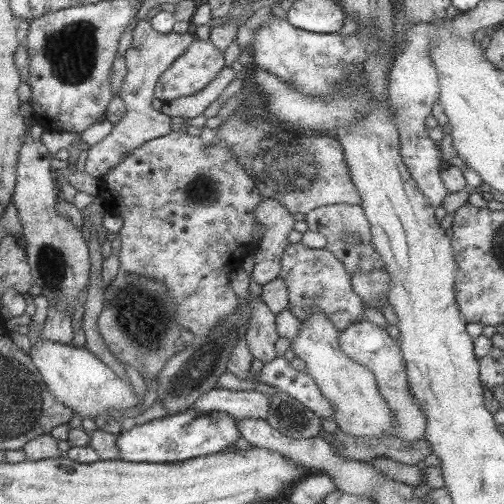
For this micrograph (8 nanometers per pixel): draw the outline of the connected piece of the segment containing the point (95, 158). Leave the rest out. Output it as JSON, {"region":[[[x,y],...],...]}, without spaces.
{"region":[[[141,19],[132,30],[130,49],[124,55],[127,63],[127,75],[122,80],[119,98],[125,107],[125,112],[113,127],[109,134],[103,137],[98,143],[91,145],[87,150],[84,161],[84,171],[89,176],[100,182],[111,167],[115,167],[125,155],[137,149],[139,145],[153,140],[154,138],[165,136],[171,129],[169,117],[151,107],[153,100],[154,84],[157,84],[159,76],[189,47],[193,41],[193,36],[189,33],[169,33],[159,34],[153,30],[147,19]]]}

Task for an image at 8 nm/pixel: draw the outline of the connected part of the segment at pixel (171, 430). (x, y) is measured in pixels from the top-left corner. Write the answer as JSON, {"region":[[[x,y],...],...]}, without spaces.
{"region":[[[187,409],[181,413],[167,415],[164,418],[151,420],[141,426],[134,426],[131,430],[121,431],[116,438],[116,448],[119,452],[119,461],[129,463],[177,463],[183,460],[193,459],[209,454],[217,454],[219,452],[233,449],[233,442],[239,437],[236,428],[236,420],[223,412],[196,412]]]}

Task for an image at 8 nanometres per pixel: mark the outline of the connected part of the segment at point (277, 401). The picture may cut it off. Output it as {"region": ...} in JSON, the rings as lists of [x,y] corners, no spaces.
{"region":[[[281,391],[271,393],[268,401],[269,411],[265,422],[276,432],[295,439],[316,437],[322,422],[311,410]]]}

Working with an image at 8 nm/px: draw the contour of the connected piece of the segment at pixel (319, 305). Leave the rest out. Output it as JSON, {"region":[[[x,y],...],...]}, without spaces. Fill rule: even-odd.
{"region":[[[301,242],[288,243],[279,261],[281,268],[278,277],[285,282],[288,294],[286,309],[296,319],[303,320],[309,308],[317,308],[339,331],[364,318],[361,299],[351,289],[350,274],[345,270],[343,263],[327,249],[313,250],[305,248]]]}

